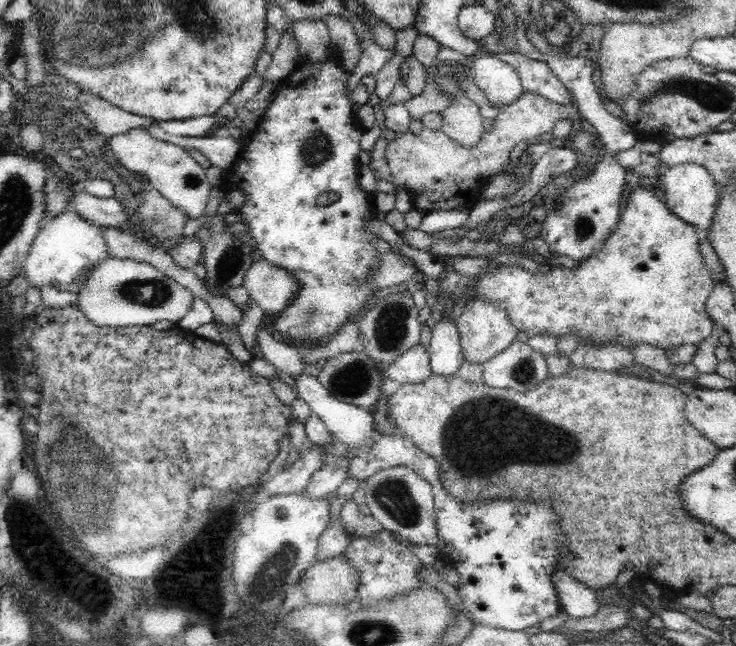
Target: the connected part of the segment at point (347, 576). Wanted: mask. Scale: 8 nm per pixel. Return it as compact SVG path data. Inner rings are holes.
M343 554L315 562L304 574L306 604L344 608L357 598L357 576L353 566L349 566L343 558Z

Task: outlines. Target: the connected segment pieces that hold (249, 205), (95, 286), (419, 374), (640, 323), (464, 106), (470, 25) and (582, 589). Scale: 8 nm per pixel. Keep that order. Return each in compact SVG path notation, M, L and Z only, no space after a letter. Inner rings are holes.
M334 55L328 56L324 62L302 61L296 71L279 83L277 92L270 106L268 106L268 110L266 110L261 124L247 139L241 157L226 170L224 180L222 180L219 186L222 194L225 195L230 194L230 192L242 192L244 201L236 211L236 216L238 216L237 222L244 224L244 228L247 228L246 236L250 236L252 246L255 246L255 249L258 250L258 254L262 256L262 260L270 262L272 266L285 270L285 272L291 274L293 278L296 278L297 289L293 292L292 298L288 299L286 306L277 313L274 313L270 317L270 320L272 332L276 332L276 334L282 336L283 339L288 339L285 344L299 350L324 347L325 344L328 343L332 337L337 336L346 325L360 318L362 310L366 310L366 308L374 302L376 292L379 290L379 288L372 285L372 283L368 283L370 276L378 274L378 270L380 270L380 266L382 266L382 259L380 259L380 253L374 245L378 236L370 229L372 212L374 211L372 199L370 199L370 192L366 191L358 181L358 169L360 167L358 155L362 150L360 147L360 139L363 137L364 130L358 123L356 115L351 111L350 99L344 96L346 80L351 73L352 72L348 72L347 70L342 70L342 67ZM322 194L334 194L336 200L326 205L320 205L318 204L317 198L320 198Z
M104 257L93 264L79 287L75 307L85 320L102 329L153 326L160 320L177 323L192 304L193 294L174 279L146 262L130 258Z
M419 344L402 354L394 362L388 366L385 378L395 380L401 386L414 386L414 384L422 384L432 376L430 373L430 361L428 361L428 350L422 348Z
M634 186L626 198L626 209L619 214L616 228L592 258L580 261L574 268L542 267L533 272L522 266L494 265L475 275L471 298L503 310L514 329L520 334L524 332L528 339L550 335L558 341L563 336L576 335L578 345L602 349L618 343L632 356L639 344L665 351L685 345L698 349L714 336L715 322L706 311L706 302L715 284L712 271L699 253L697 232L693 226L672 214L664 201L650 189Z
M435 72L434 79L444 93L454 97L454 106L448 106L441 114L444 122L442 133L466 150L476 148L485 134L477 105L463 95L453 78L441 78Z
M482 4L464 6L458 11L457 23L466 38L478 40L492 32L495 18Z
M552 569L550 582L555 590L562 612L574 619L595 616L600 609L596 602L600 595L574 580L561 569Z

